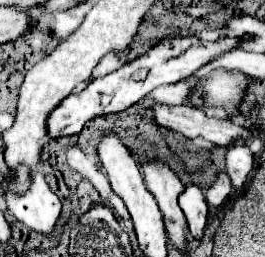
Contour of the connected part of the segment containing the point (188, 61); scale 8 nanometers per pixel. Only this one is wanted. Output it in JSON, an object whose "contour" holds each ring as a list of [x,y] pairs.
{"contour":[[[169,37],[155,45],[151,51],[147,51],[143,57],[121,65],[117,71],[97,77],[87,83],[83,91],[71,93],[63,103],[59,103],[47,117],[47,135],[51,139],[63,137],[63,135],[75,135],[83,129],[85,121],[95,119],[97,115],[109,115],[109,113],[121,113],[127,107],[135,105],[139,99],[143,99],[147,93],[151,93],[155,87],[179,83],[187,77],[191,77],[199,67],[207,65],[215,55],[235,49],[237,43],[233,39],[217,39],[217,41],[205,41],[199,37]]]}

